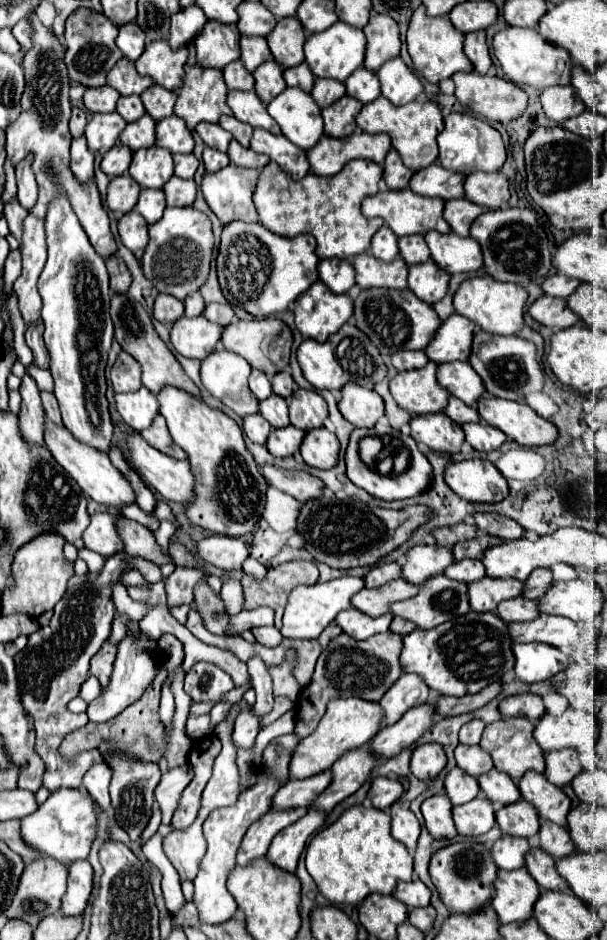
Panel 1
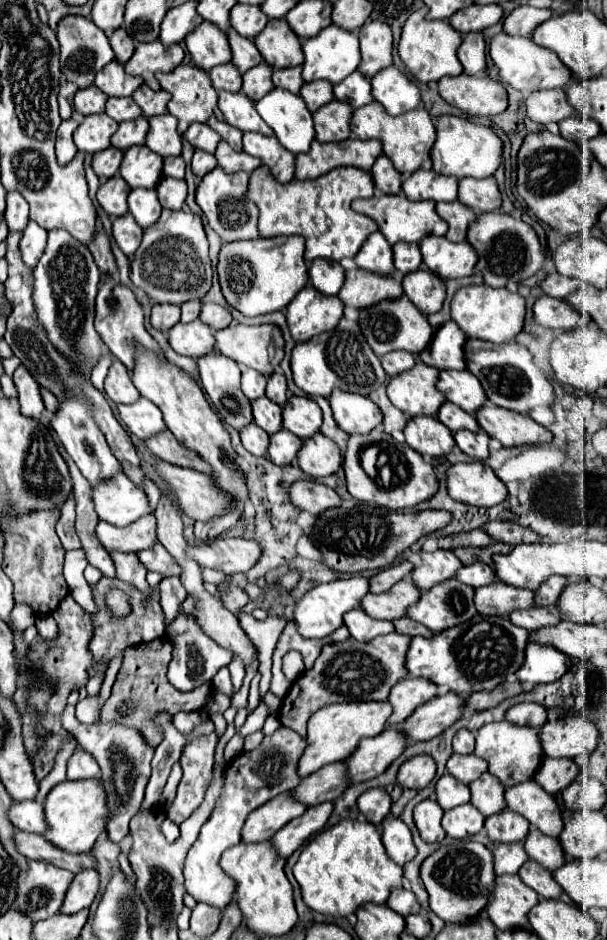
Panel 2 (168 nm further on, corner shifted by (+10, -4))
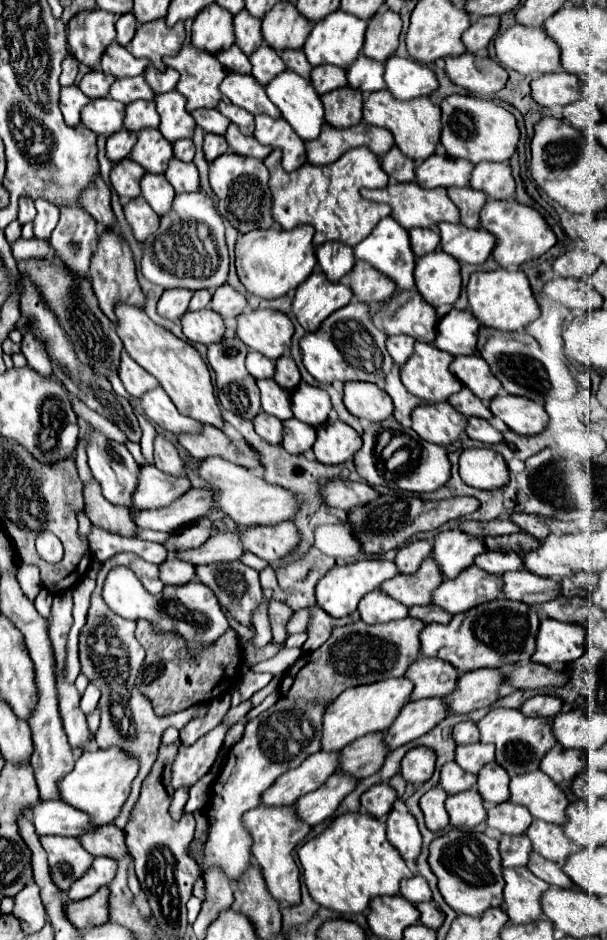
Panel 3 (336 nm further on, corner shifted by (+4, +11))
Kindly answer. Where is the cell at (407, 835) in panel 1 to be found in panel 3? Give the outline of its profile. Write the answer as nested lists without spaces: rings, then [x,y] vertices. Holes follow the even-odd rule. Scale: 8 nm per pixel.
[[[392,810],[386,818],[386,832],[390,844],[402,854],[406,862],[414,862],[422,848],[422,834],[418,830],[418,824],[410,812],[400,814],[398,810]]]

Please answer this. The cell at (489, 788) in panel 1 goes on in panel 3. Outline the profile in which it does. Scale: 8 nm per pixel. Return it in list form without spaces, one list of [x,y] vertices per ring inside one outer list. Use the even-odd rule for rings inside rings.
[[[490,762],[478,772],[476,788],[486,804],[500,804],[510,798],[508,782],[510,782],[508,772],[504,772],[504,768],[500,768],[500,764]]]

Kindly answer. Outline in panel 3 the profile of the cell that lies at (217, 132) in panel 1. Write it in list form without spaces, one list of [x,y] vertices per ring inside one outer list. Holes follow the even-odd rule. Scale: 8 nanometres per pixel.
[[[200,108],[200,110],[194,110],[192,112],[192,118],[196,120],[196,124],[204,130],[204,132],[210,132],[210,134],[224,134],[230,120],[226,116],[222,116],[216,108]]]

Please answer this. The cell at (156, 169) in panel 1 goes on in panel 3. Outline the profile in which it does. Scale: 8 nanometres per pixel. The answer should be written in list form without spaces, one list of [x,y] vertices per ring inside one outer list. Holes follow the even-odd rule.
[[[144,128],[138,132],[138,142],[128,158],[138,162],[146,172],[162,174],[172,156],[172,144],[158,132],[158,128]]]

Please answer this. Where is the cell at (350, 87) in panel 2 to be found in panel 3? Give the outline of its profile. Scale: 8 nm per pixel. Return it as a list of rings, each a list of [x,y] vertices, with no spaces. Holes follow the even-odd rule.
[[[360,54],[352,64],[352,68],[346,70],[348,86],[360,88],[362,92],[376,92],[386,88],[382,74],[384,74],[384,66],[376,60],[366,58],[364,54]]]

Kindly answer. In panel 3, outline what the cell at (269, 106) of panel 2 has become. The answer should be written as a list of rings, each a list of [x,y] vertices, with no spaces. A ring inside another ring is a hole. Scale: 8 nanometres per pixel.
[[[284,70],[270,80],[266,94],[302,140],[314,140],[320,134],[324,124],[324,108],[310,80],[292,70]]]

